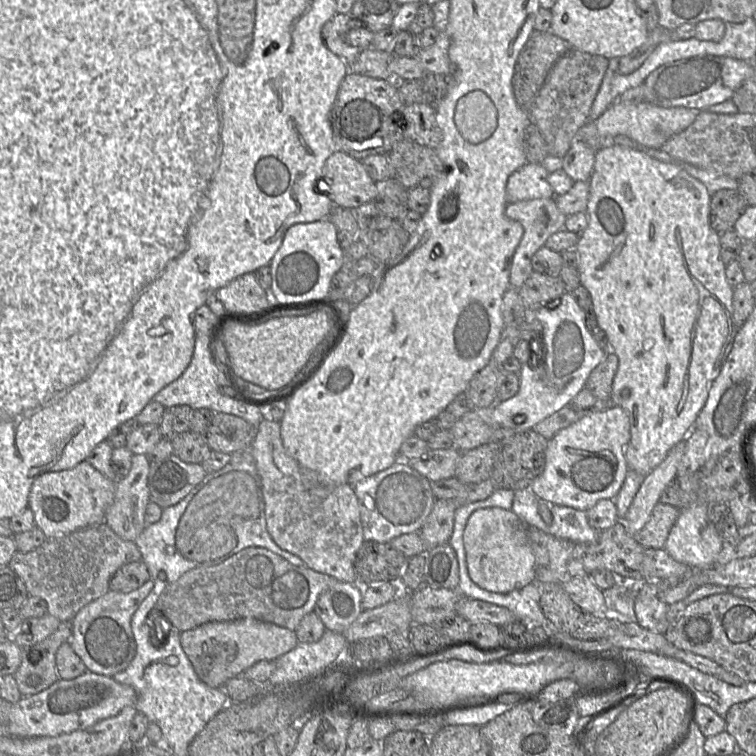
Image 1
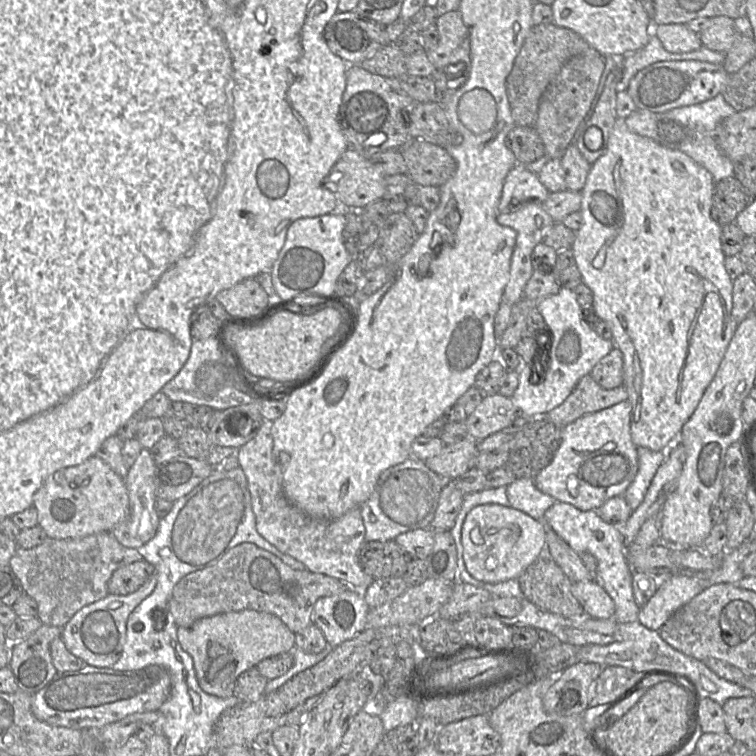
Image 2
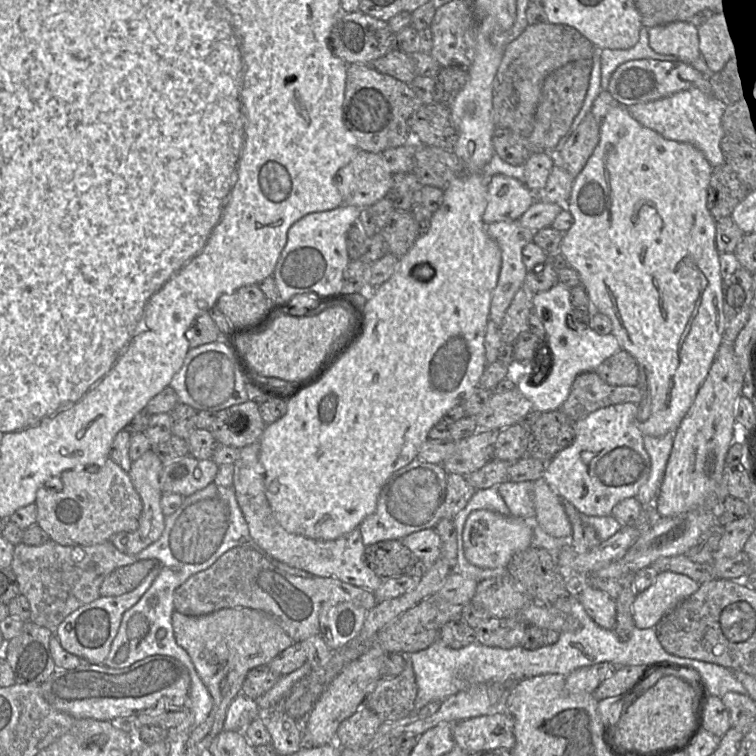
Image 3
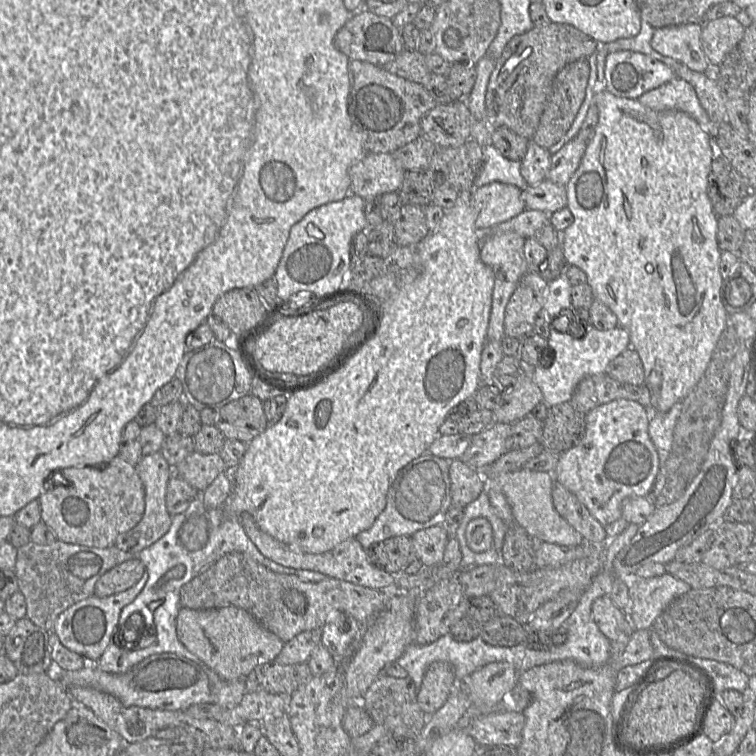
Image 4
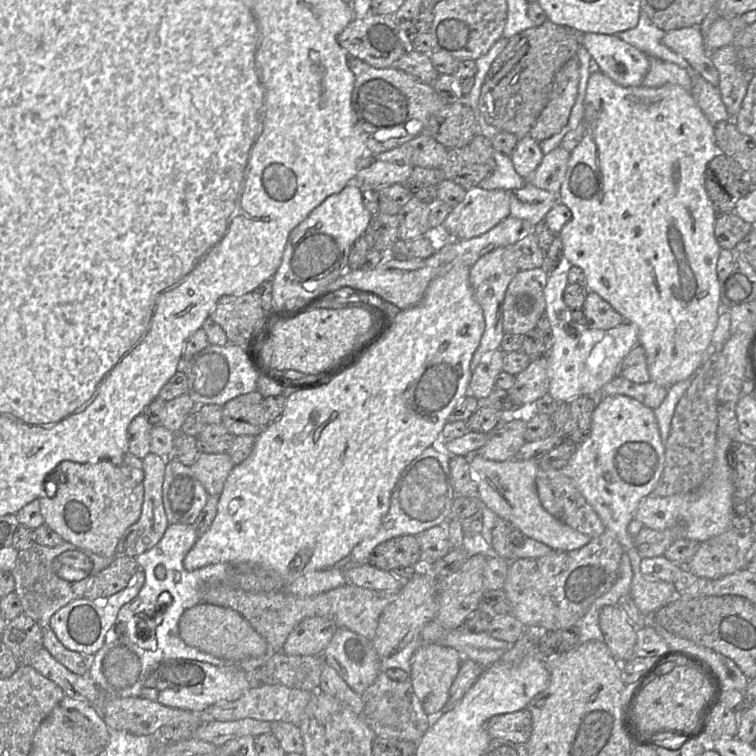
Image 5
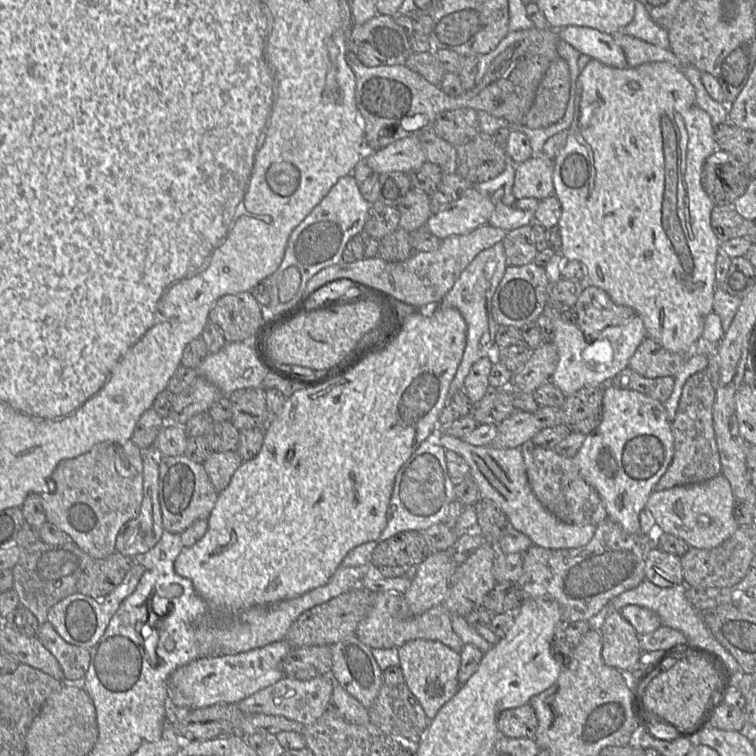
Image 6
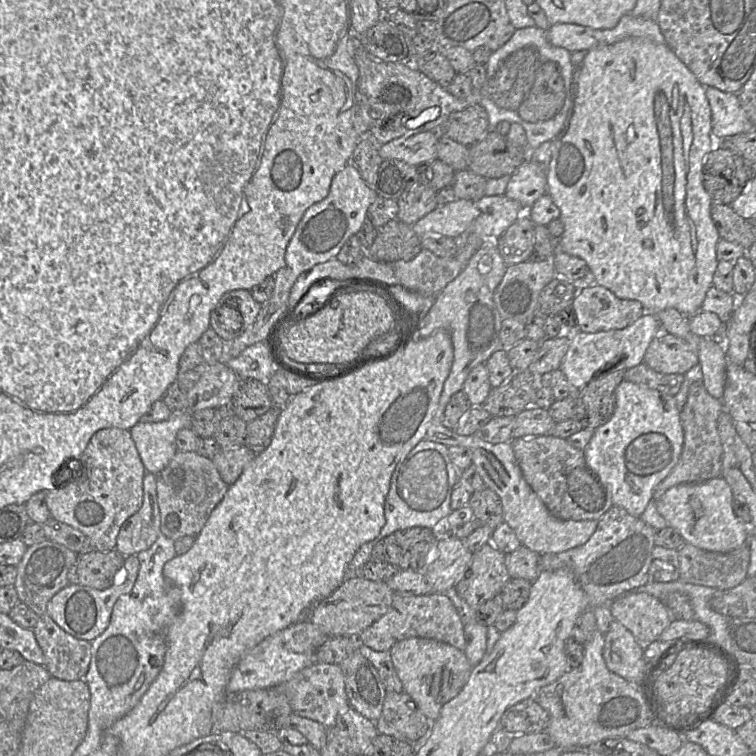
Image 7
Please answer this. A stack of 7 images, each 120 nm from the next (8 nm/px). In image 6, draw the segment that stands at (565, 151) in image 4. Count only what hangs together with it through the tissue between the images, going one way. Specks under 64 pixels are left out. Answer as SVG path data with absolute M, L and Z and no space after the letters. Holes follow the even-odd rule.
M544 155L516 165L512 193L518 199L546 199L554 193L553 171L554 160Z

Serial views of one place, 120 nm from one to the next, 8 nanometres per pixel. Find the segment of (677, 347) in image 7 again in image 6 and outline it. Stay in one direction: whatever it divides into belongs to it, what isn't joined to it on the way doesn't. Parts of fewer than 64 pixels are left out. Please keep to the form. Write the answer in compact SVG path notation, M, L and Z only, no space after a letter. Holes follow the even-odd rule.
M646 337L629 360L628 367L646 378L675 375L683 368L689 354L671 352Z

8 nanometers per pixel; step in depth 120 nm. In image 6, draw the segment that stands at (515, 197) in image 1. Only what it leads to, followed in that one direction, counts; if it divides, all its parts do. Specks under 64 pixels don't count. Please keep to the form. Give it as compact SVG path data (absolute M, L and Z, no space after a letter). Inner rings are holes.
M471 187L458 200L432 214L424 228L440 240L464 235L488 224L493 211L491 196L483 195L476 187Z

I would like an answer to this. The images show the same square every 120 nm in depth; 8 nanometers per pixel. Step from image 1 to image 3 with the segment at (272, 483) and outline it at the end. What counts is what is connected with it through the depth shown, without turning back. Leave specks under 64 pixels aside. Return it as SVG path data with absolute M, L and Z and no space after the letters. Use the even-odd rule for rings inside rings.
M254 442L239 450L234 462L233 488L253 540L266 552L289 566L305 570L314 576L337 578L362 589L375 592L383 583L365 563L365 545L360 528L335 540L317 540L289 533L276 520L265 493L264 468L259 461L260 443Z

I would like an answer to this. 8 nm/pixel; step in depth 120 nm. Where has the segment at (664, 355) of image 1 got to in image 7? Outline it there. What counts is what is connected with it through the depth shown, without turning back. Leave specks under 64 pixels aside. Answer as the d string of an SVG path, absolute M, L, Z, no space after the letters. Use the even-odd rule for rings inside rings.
M630 37L614 44L580 51L586 51L586 55L580 64L574 66L570 111L564 129L551 141L551 161L546 171L547 194L559 208L559 218L564 225L564 232L557 241L557 250L583 259L595 284L607 288L618 298L640 302L646 313L657 315L662 310L673 308L686 317L692 317L701 312L706 292L713 286L713 275L718 264L716 245L720 240L711 217L712 199L702 181L704 158L716 145L706 87L666 43Z

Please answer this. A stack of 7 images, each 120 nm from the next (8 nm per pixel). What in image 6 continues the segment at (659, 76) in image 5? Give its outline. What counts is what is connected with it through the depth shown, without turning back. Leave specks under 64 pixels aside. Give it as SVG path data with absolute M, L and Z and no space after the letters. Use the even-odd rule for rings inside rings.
M623 32L613 34L615 43L623 50L627 66L637 67L648 62L669 62L681 66L678 58L669 48L662 48Z

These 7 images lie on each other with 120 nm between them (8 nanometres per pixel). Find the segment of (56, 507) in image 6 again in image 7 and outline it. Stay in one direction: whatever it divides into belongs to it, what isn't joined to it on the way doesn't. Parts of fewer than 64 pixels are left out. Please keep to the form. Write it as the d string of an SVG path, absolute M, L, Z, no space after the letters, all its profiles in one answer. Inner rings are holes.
M116 427L98 430L90 439L81 458L74 458L67 471L57 480L63 484L70 477L70 483L63 488L46 492L46 503L52 518L80 530L90 538L93 549L111 551L116 549L117 536L123 523L135 514L143 504L143 479L146 469L137 451L130 430Z

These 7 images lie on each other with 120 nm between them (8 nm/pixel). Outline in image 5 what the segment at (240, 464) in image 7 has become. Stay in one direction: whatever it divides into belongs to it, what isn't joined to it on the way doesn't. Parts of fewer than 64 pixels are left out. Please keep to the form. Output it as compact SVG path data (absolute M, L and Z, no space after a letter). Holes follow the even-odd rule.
M202 452L190 468L210 496L220 496L234 466L228 453Z

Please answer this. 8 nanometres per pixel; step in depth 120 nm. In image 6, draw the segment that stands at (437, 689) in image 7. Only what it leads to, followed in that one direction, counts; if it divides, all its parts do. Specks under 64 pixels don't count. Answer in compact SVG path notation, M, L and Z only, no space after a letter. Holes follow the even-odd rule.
M415 639L398 648L399 667L405 684L417 698L426 716L432 720L440 708L448 702L460 688L458 670L461 663L460 653L440 641Z

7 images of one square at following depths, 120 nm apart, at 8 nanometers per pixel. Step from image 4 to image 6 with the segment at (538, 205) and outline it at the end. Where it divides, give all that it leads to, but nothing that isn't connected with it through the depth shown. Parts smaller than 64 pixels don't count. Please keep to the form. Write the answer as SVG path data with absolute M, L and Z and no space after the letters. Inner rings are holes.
M499 189L491 195L494 211L488 225L498 227L506 232L534 222L534 214L539 205L535 198L518 199L512 189Z

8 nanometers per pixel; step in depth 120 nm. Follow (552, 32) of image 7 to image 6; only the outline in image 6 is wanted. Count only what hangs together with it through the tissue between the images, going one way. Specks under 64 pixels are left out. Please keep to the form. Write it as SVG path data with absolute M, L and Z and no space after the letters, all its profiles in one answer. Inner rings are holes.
M567 26L557 31L560 39L579 53L589 55L611 67L627 67L625 54L615 43L613 35L583 26Z

